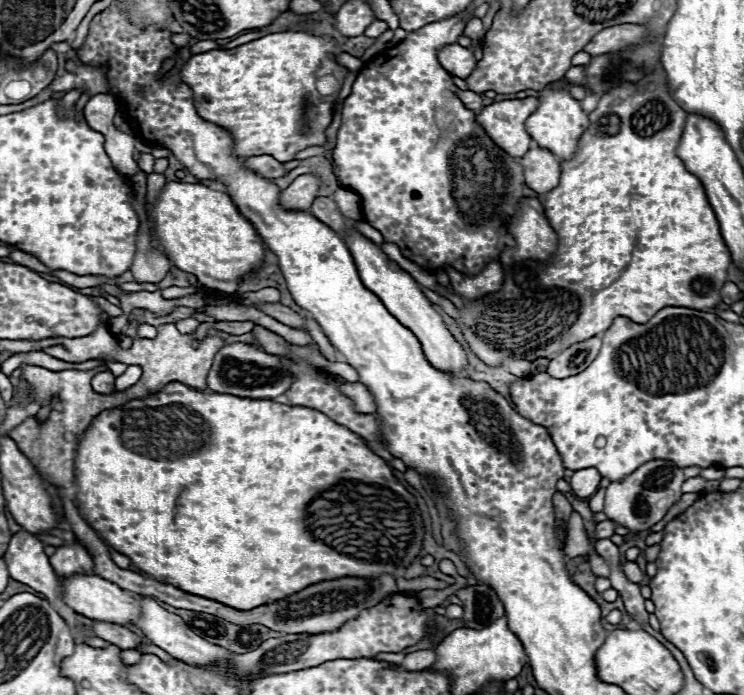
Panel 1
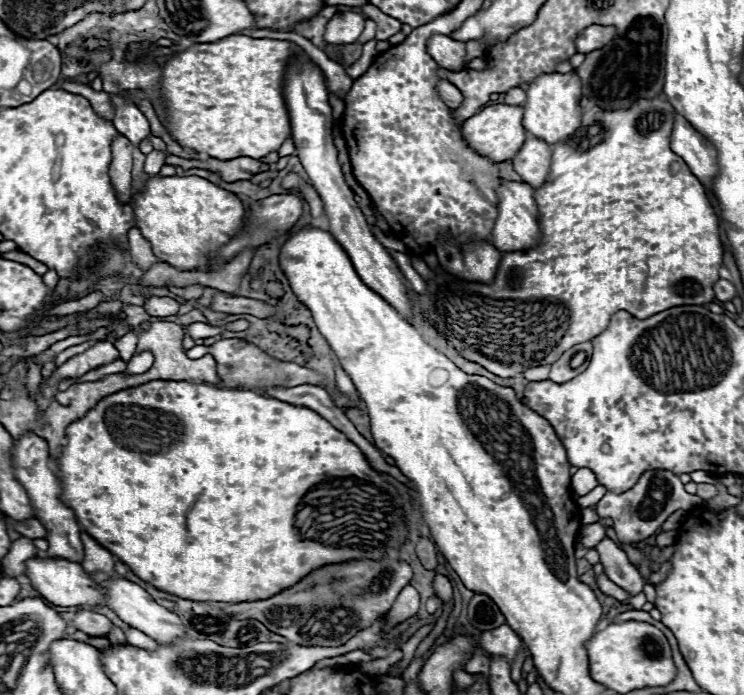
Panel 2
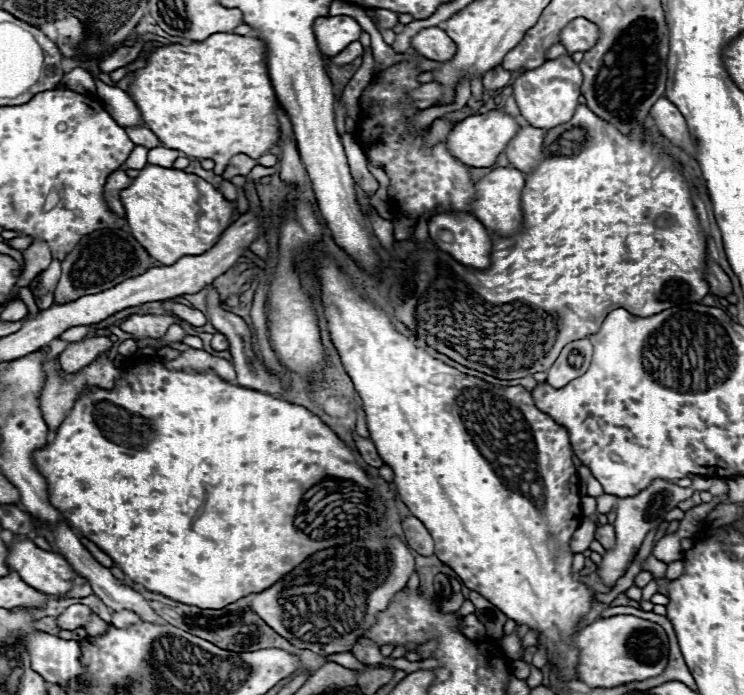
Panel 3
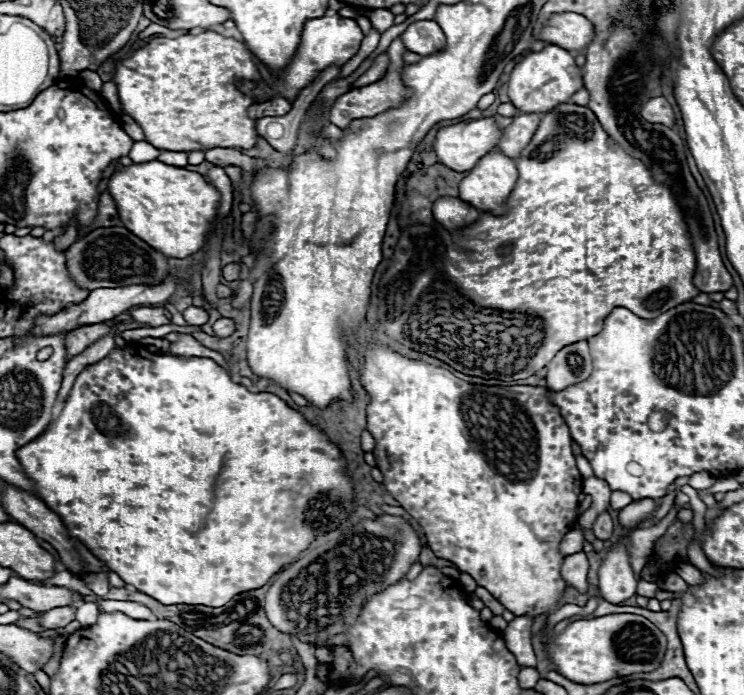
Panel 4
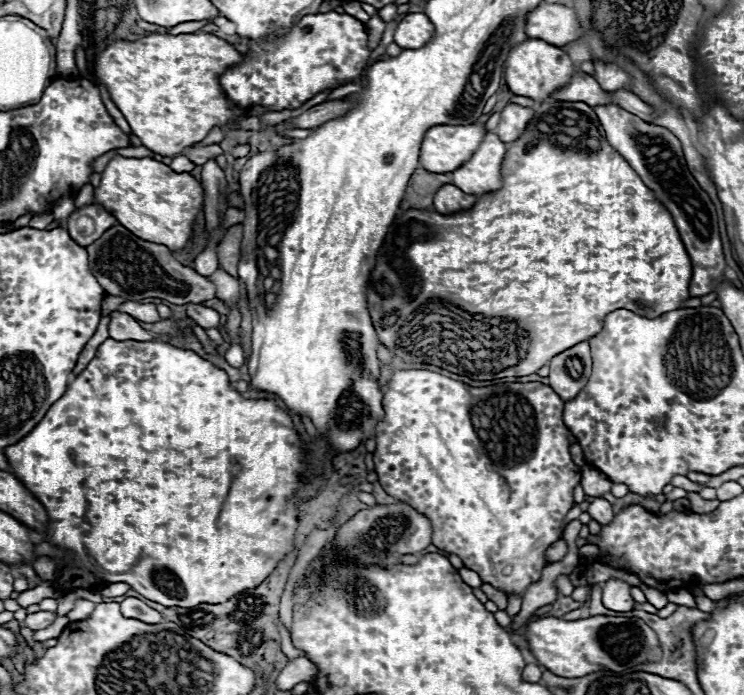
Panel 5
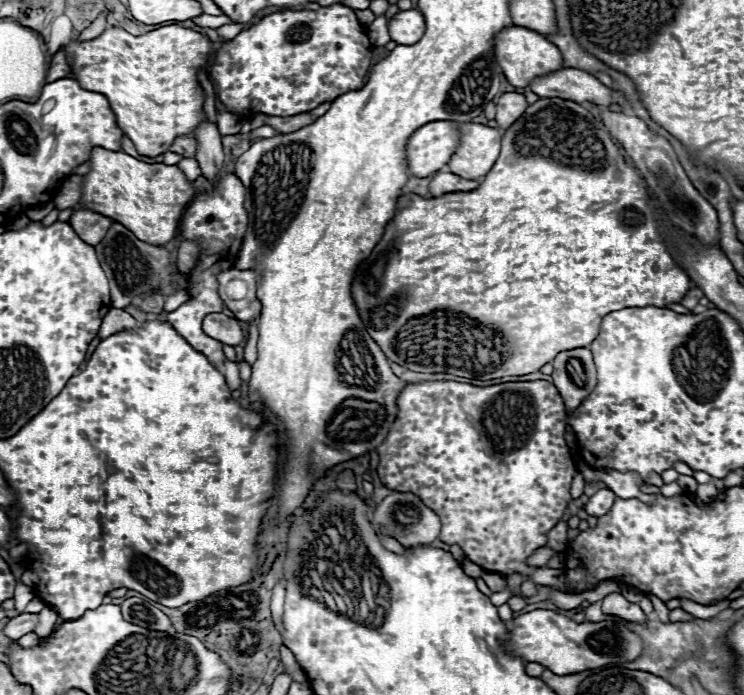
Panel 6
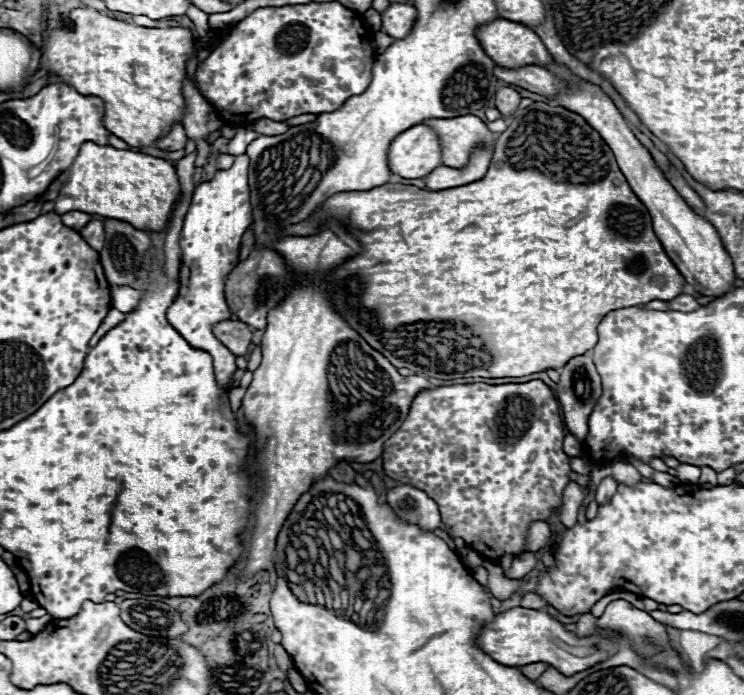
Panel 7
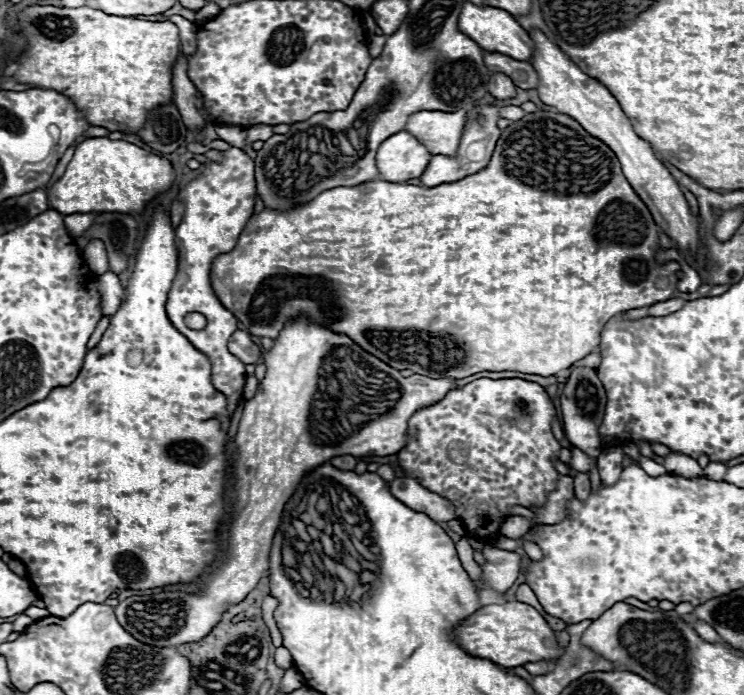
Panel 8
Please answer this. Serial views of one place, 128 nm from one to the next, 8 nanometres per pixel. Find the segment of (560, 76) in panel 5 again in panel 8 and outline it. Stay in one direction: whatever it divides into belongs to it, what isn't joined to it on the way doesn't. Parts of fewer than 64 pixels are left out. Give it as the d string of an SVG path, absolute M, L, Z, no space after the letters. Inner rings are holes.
M464 4L460 20L458 20L460 30L470 36L474 42L480 44L482 50L490 48L490 52L506 52L506 56L514 56L514 60L530 60L534 54L534 40L530 34L514 20L512 14L492 8L492 6L474 6L474 4Z

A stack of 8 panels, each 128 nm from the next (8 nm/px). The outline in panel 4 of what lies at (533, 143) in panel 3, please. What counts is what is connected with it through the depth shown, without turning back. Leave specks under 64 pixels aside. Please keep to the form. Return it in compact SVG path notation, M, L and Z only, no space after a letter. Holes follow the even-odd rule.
M520 114L512 120L512 124L508 128L504 128L504 134L500 138L498 148L502 152L506 152L506 156L510 158L518 158L522 148L526 148L526 144L532 140L534 132L538 130L540 124L540 116L538 114Z

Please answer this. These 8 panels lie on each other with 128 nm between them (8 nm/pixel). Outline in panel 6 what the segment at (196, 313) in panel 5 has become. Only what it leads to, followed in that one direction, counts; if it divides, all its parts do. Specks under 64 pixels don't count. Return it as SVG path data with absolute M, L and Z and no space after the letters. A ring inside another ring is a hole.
M176 290L174 294L166 298L163 309L166 312L171 312L185 303L188 299L189 296L185 290ZM214 312L214 314L206 314L202 320L202 328L204 332L222 342L222 344L230 344L230 346L238 346L244 340L244 332L238 324L236 318L228 318L222 312Z

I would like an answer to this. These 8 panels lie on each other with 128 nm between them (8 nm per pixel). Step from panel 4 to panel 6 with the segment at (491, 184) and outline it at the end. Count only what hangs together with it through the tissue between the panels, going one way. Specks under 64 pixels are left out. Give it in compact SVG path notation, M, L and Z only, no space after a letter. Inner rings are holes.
M460 124L460 146L448 162L450 172L464 180L482 180L494 166L502 142L502 132L484 124Z

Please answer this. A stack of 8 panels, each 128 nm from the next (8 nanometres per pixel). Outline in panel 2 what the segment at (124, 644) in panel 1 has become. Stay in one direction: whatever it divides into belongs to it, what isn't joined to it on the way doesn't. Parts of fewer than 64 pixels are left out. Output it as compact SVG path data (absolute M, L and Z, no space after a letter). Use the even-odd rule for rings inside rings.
M78 610L74 626L90 636L108 636L108 632L112 630L112 622L106 616L90 610Z

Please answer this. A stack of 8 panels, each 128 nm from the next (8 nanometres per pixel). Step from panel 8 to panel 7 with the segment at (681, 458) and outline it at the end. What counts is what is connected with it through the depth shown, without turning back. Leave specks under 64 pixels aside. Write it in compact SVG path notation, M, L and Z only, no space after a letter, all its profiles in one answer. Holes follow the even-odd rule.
M680 464L680 466L676 468L676 472L678 472L678 478L680 478L682 482L696 484L698 478L700 478L700 468L698 468L698 466L692 466L692 464Z

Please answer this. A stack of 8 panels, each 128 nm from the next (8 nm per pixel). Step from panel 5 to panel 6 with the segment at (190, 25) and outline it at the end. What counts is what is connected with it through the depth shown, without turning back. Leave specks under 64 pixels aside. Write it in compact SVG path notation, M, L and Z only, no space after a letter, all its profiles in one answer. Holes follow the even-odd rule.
M202 14L202 16L196 16L192 20L196 26L202 26L202 28L220 28L224 24L230 24L232 20L228 16L208 16L208 14Z

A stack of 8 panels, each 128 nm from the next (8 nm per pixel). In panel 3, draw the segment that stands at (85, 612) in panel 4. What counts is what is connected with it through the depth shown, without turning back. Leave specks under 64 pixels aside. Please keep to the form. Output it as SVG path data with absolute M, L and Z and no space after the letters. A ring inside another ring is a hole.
M92 613L90 622L86 624L86 632L88 632L88 636L100 636L102 632L106 632L106 628L108 628L108 624L99 618L99 616L96 616L95 613Z

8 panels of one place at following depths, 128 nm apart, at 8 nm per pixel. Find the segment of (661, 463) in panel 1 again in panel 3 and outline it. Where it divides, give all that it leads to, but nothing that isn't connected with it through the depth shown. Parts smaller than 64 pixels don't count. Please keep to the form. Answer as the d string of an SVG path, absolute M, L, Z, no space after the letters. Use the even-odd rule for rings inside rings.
M652 480L648 488L644 488L638 496L628 496L628 498L616 498L616 496L610 496L610 494L602 494L596 498L597 514L591 515L587 518L591 519L594 523L598 523L598 514L608 514L608 512L618 512L618 518L614 522L614 528L616 528L616 546L614 550L606 552L600 566L598 566L598 572L600 572L600 578L604 584L610 584L614 586L616 580L626 572L628 564L632 562L632 558L636 556L642 540L646 538L646 534L660 526L660 522L664 522L666 514L676 508L682 500L688 500L692 498L692 490L690 488L680 488L678 484L674 482L668 482L668 480Z

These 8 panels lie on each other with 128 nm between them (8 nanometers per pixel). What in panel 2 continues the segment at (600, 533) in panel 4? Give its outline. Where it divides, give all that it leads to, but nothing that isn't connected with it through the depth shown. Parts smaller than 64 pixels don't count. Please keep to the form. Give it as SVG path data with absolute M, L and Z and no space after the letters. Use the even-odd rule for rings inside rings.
M604 538L598 546L596 552L600 554L600 562L604 566L606 576L618 584L620 588L624 588L628 594L636 596L642 592L644 580L638 572L638 568L634 564L630 564L630 560L626 558L626 552L620 550L610 538Z

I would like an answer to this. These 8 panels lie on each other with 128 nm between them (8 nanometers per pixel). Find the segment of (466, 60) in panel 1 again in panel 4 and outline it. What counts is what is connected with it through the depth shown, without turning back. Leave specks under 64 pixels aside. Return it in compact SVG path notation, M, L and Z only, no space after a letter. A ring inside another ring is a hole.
M434 20L412 22L402 34L402 40L410 52L416 52L420 56L430 56L430 52L440 52L446 48L446 36Z

